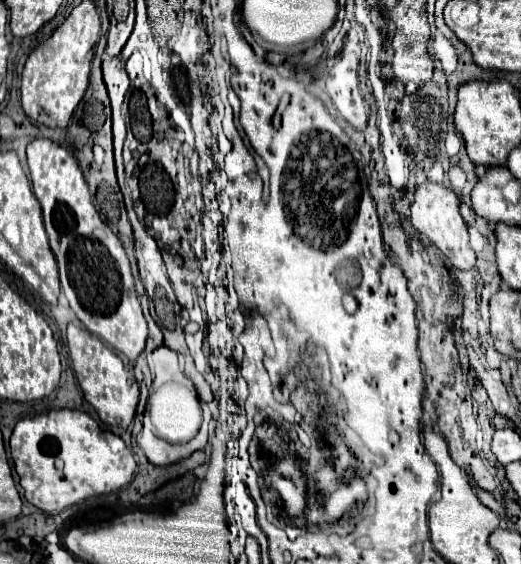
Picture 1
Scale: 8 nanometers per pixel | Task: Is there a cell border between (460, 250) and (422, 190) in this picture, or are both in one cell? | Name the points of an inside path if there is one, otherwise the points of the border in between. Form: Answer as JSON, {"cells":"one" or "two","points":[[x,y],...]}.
{"cells":"one","points":[[426,214]]}

